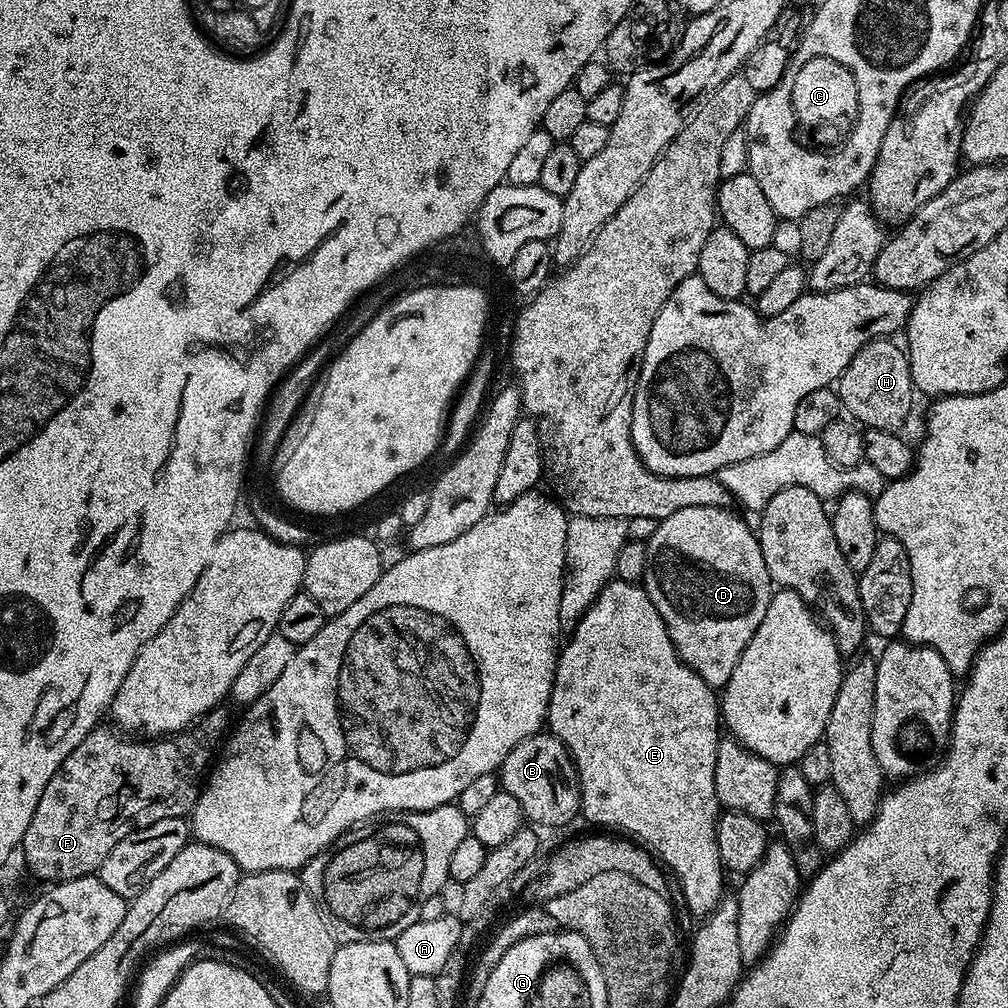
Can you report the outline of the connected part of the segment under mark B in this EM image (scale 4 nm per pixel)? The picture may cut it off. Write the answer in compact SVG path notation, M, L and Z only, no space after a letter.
M551 734L529 736L504 759L498 769L498 780L503 791L518 800L525 817L533 825L572 824L580 812L580 792L574 775L574 765L568 749Z

